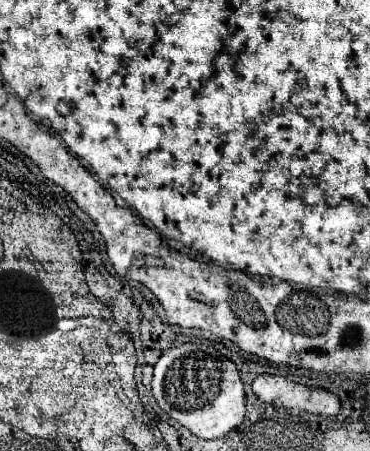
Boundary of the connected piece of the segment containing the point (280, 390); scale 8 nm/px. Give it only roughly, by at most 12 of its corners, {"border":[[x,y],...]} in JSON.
{"border":[[256,376],[252,390],[264,404],[324,418],[340,412],[332,392],[282,376]]}

